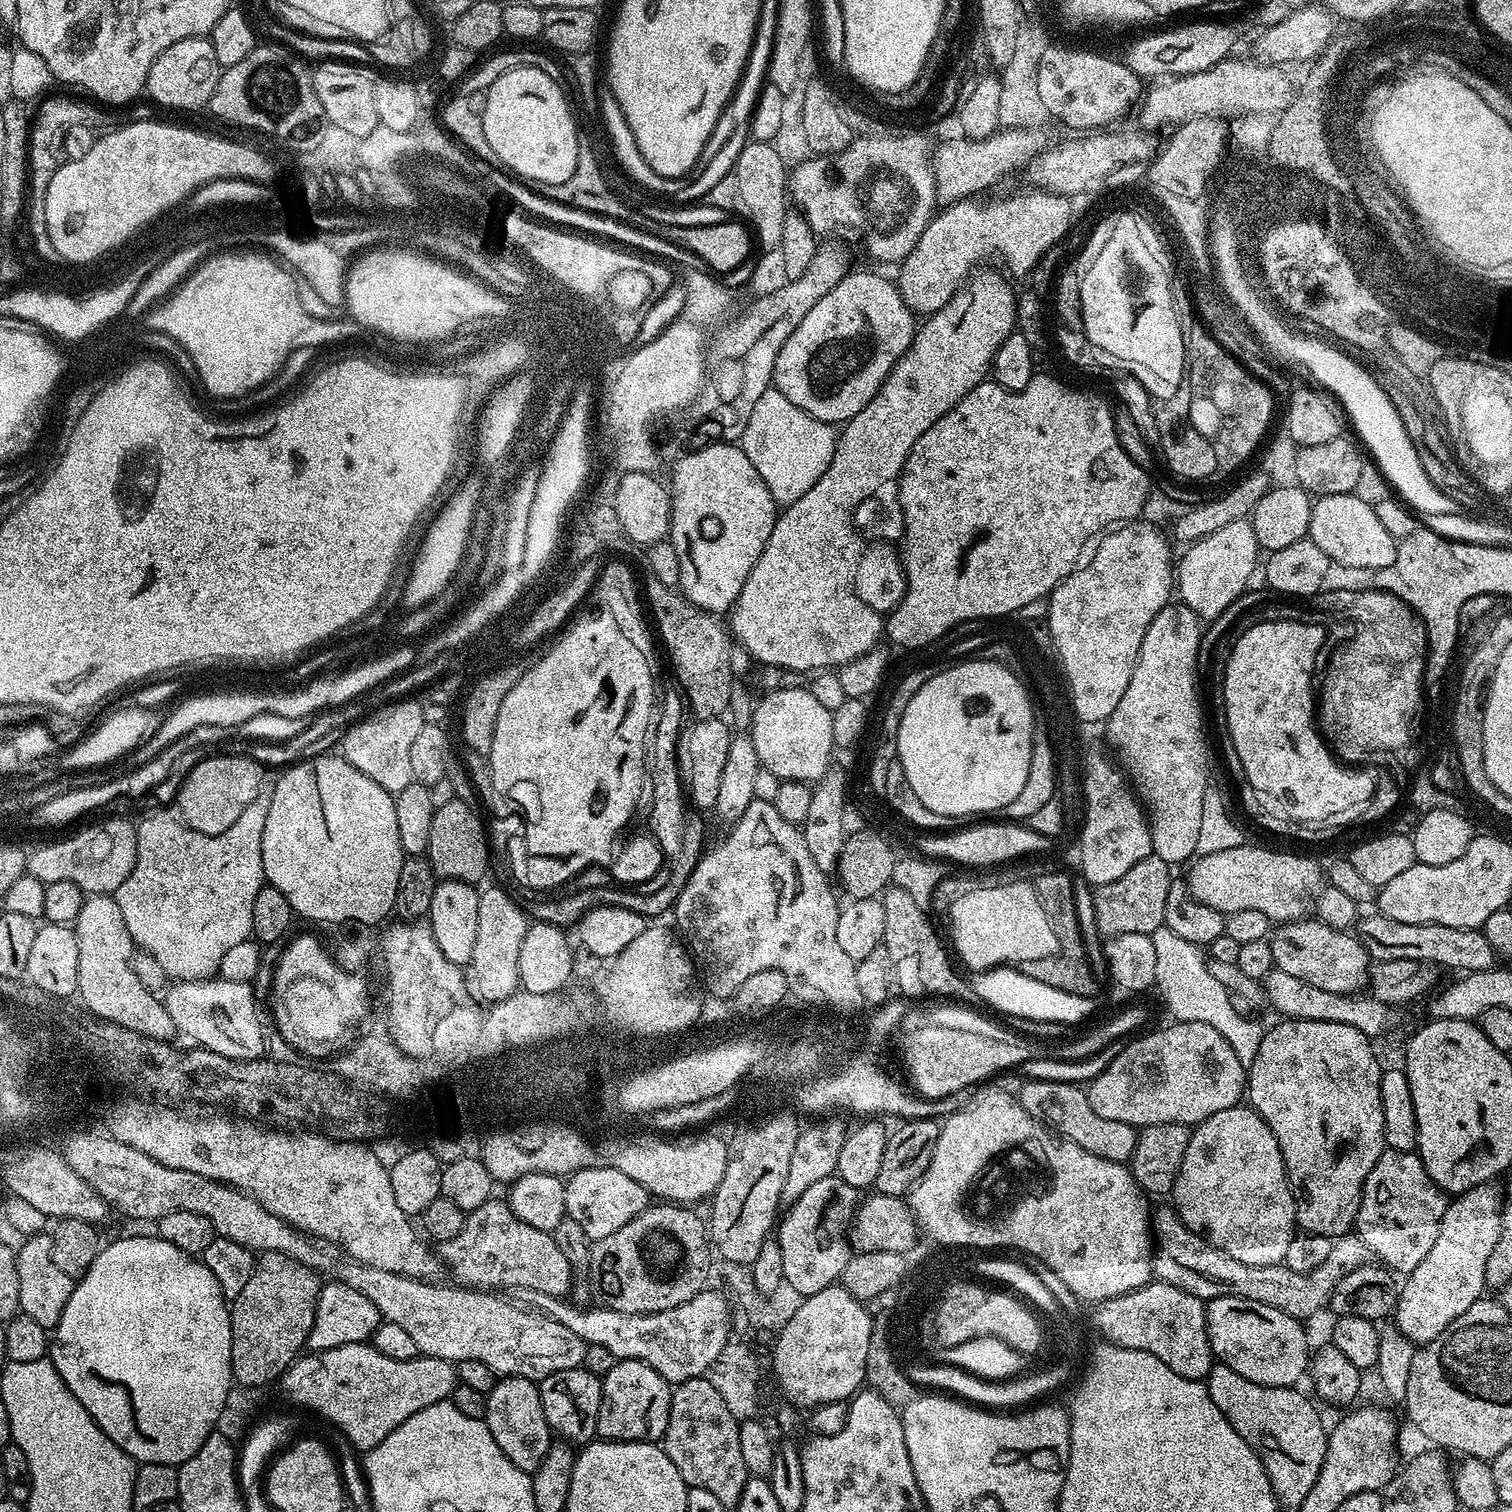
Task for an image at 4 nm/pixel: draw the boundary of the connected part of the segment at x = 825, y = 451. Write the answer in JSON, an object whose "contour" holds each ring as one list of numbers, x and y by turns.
{"contour":[[769,390,754,402,754,411,739,436,739,446,746,458,750,458,754,470,758,470,762,482,766,482,766,490,770,490,777,505,787,506,798,502,798,498,826,474,826,466,830,466,830,458,836,453,838,432,833,425,823,424,798,410,786,394]]}

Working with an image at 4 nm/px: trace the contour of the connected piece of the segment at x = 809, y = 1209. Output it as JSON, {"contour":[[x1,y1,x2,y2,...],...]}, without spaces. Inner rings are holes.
{"contour":[[833,1175,822,1178,820,1182,814,1183,814,1186,803,1191,802,1196,793,1204,787,1205,786,1211,779,1217,774,1235,778,1246,781,1247,784,1283,792,1286,800,1296,818,1294,822,1290,833,1287,843,1277,846,1262,850,1262,854,1254,849,1243,849,1228,852,1227,853,1216,861,1201,862,1196,858,1189,850,1186,840,1176]]}

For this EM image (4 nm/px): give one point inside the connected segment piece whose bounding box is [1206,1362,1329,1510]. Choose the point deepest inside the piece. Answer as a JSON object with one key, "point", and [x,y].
{"point":[1284,1428]}

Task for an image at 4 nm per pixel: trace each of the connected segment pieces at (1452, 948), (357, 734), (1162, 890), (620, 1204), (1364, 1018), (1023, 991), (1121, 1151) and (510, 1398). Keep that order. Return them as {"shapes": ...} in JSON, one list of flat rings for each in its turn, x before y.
{"shapes":[[[1373,914,1373,916,1366,918,1364,916,1359,921,1358,935,1369,957,1376,962,1397,960,1398,958,1429,960,1443,966,1445,969,1457,968,1457,973,1460,974,1490,970,1497,967,1498,964,1495,950,1486,942,1483,931,1478,928,1455,928,1454,926,1438,926,1437,924,1394,922,1394,918]],[[419,699,388,704,385,708,378,709,373,716,365,715,343,733,345,736,342,755,350,762,350,766,354,766,366,778,372,778,378,786,382,786,382,790,393,794,401,792,414,782,410,774,410,746,424,724]],[[1150,855,1142,858,1138,866,1122,874,1116,882,1097,885,1094,893,1094,910,1097,928,1103,937,1118,934,1151,934,1164,926,1166,898,1174,879,1173,869,1162,858]],[[583,1168,572,1173,564,1180,566,1190,566,1210,568,1216,574,1218,582,1226,582,1233,587,1239,595,1242,614,1234,614,1230,622,1230,626,1222,649,1207,650,1193,634,1178,622,1174,622,1170,613,1168]],[[1273,968,1270,975,1262,982,1262,992,1281,1017,1290,1020,1317,1020,1318,1022,1342,1022,1346,1026,1354,1026,1354,1030,1362,1030,1370,1038,1377,1038,1383,1032,1388,1032,1400,1016,1395,1007,1373,1000,1364,994,1343,996,1330,994,1330,990,1318,990,1318,986,1304,984,1302,978,1294,978,1294,974,1286,974,1281,968]],[[1001,966,999,968,989,968,987,972,977,972,970,980,972,990,977,1001,985,1000,992,1008,997,1008,997,1013,1006,1016,1017,1016,1018,1018,1034,1018,1042,1022,1058,1022,1065,1026,1076,1024,1079,1020,1084,1020,1092,1012,1093,997,1079,996,1078,994,1066,994,1066,990,1054,990,1054,986,1046,986,1046,982,1034,982,1019,967]],[[1028,1080,1018,1091,1018,1099,1026,1114,1057,1136,1082,1146,1082,1150,1090,1150,1090,1154,1098,1154,1098,1158,1106,1158,1110,1162,1128,1164,1131,1161,1138,1135,1137,1125,1114,1122,1114,1118,1094,1114,1083,1087,1075,1088,1064,1080]],[[506,1376,497,1379,486,1395,483,1422,490,1434,494,1434,494,1442,498,1442,502,1454,506,1454,506,1458,510,1458,518,1470,529,1474,536,1472,554,1443,554,1433,546,1422,546,1414,542,1414,542,1398,537,1381,521,1376]]]}

